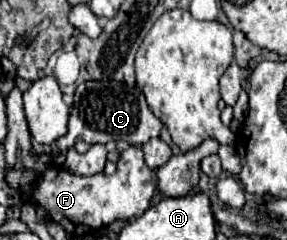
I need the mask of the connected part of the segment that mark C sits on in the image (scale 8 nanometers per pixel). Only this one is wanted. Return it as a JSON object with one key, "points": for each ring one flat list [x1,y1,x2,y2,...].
{"points":[[83,82,75,90,75,102,69,112,69,132,55,142,53,156,73,150,77,142,107,144,109,140,121,140,131,146,145,144,149,138,161,136,163,124,149,110,141,88,117,82]]}

